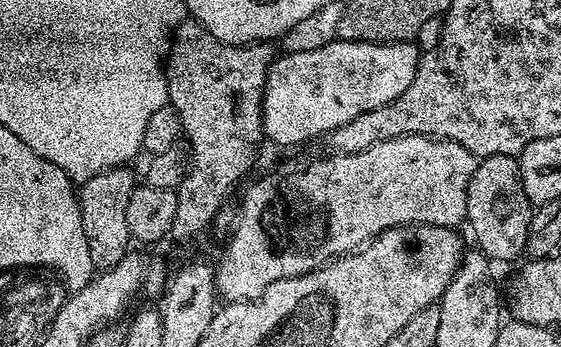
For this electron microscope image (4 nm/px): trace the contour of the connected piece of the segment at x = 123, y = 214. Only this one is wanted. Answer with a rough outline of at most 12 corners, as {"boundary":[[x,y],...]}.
{"boundary":[[128,165],[80,183],[87,248],[98,271],[130,253]]}

